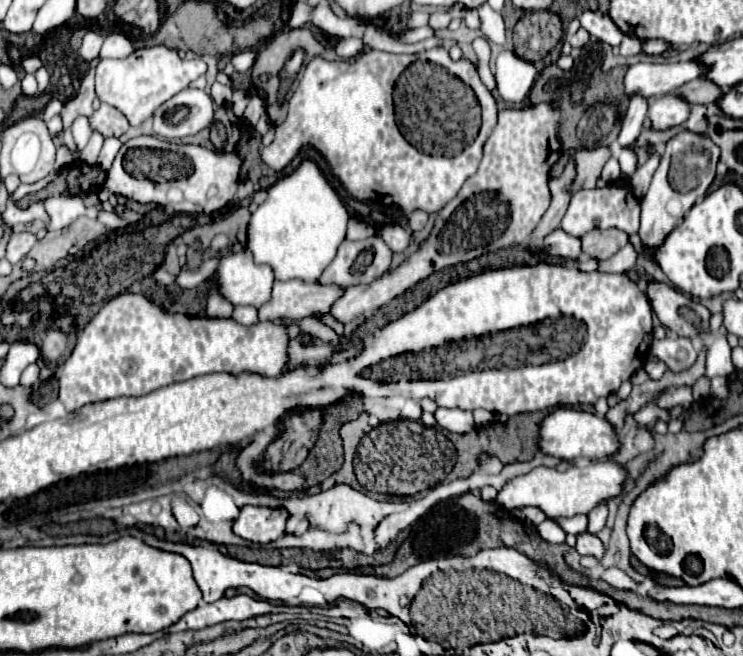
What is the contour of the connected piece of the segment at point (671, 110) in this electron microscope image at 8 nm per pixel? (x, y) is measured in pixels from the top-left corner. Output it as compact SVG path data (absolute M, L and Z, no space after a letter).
M666 95L650 103L648 107L648 119L652 123L654 131L664 131L670 127L676 127L684 123L690 115L690 103L684 99L678 99L676 95Z

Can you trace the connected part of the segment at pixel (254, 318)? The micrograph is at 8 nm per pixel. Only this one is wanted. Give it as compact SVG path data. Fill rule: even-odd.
M234 307L230 319L234 319L240 325L254 325L258 323L258 309L256 307Z

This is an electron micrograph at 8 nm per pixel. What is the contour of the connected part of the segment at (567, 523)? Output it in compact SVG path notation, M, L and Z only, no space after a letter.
M576 515L576 517L556 517L552 519L554 523L558 523L566 533L578 535L586 531L586 517L584 515Z

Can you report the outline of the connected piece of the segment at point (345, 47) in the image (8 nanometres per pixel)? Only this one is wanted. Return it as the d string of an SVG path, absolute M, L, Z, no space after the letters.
M356 37L340 39L340 43L336 45L336 53L342 59L352 59L352 57L356 57L362 51L364 51L364 43L362 43L362 39L356 39Z

